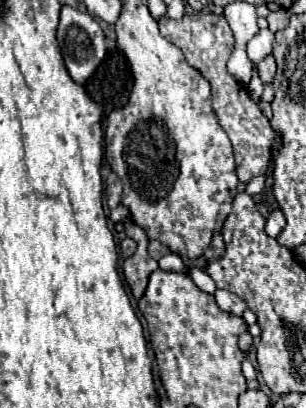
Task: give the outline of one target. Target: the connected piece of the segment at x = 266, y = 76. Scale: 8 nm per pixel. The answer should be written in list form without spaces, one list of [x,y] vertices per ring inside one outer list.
[[[271,54],[265,56],[265,58],[259,62],[257,70],[259,70],[259,76],[261,76],[261,80],[263,80],[265,84],[273,82],[273,76],[275,76],[275,58],[273,58]]]

